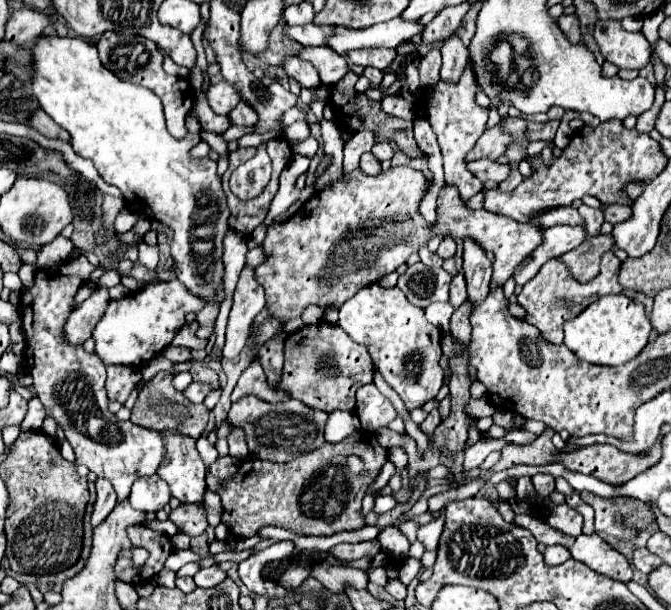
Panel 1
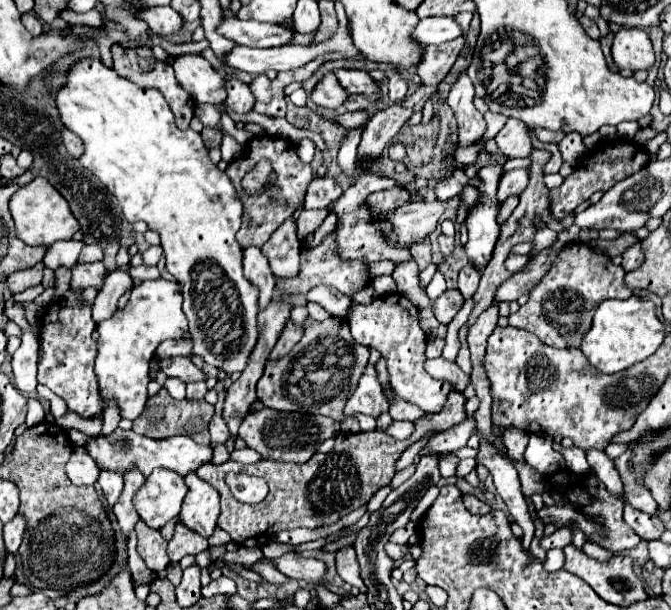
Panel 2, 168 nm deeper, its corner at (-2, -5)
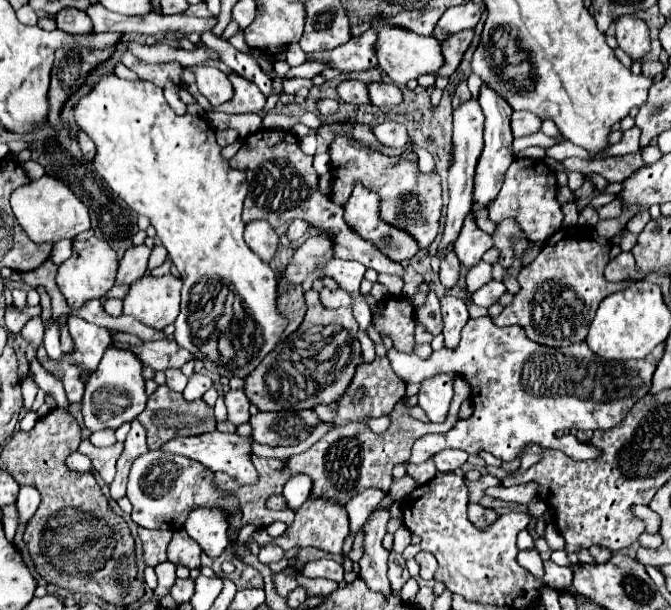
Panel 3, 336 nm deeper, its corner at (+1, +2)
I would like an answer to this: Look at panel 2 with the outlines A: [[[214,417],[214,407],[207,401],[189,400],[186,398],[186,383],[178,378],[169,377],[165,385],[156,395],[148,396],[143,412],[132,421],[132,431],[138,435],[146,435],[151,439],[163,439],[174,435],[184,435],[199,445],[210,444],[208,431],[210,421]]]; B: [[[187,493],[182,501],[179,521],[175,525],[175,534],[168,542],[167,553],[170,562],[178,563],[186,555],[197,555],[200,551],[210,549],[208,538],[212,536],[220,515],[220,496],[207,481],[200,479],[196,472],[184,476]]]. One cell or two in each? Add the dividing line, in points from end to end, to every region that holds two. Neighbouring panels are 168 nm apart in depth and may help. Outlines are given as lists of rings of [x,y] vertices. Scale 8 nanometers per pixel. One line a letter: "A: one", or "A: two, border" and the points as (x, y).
A: two, border (164, 386), (174, 398), (186, 398)
B: two, border (178, 522), (186, 524), (207, 538)

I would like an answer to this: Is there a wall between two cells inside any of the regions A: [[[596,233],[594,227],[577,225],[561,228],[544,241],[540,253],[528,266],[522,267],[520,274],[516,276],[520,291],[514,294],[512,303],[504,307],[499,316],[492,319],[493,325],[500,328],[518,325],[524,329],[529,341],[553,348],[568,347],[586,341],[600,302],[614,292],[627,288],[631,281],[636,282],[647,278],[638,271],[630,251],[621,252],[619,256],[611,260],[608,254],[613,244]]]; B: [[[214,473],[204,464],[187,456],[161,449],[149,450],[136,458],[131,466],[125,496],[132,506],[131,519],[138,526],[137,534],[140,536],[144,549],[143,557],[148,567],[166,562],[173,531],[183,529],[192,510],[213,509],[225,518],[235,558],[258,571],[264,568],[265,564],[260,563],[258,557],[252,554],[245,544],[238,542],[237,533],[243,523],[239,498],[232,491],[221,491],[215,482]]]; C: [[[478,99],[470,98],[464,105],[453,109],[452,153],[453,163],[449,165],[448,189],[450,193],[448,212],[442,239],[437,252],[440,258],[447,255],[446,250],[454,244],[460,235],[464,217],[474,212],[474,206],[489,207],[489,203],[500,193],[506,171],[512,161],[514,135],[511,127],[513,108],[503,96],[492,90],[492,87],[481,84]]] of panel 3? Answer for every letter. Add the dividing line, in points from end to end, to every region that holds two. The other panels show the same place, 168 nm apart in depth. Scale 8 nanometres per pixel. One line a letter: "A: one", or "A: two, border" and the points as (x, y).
A: two, border (611, 260), (604, 267), (603, 276), (612, 282), (630, 281)
B: two, border (138, 527), (148, 529), (167, 528), (172, 531)
C: two, border (478, 99), (484, 116), (484, 126), (483, 147), (474, 170), (474, 204)

